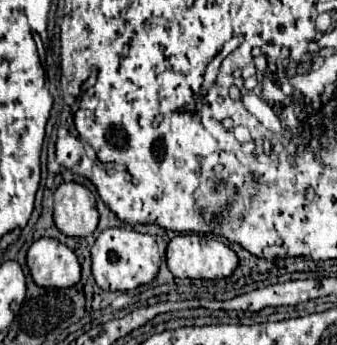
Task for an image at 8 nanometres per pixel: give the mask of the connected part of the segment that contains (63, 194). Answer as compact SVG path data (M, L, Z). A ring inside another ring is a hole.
M64 182L54 192L56 228L74 238L90 236L98 226L98 210L94 194L76 182Z

